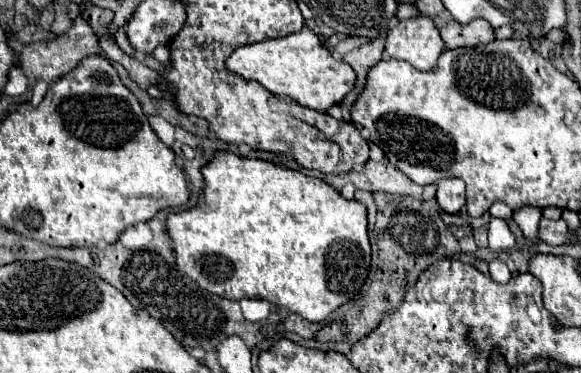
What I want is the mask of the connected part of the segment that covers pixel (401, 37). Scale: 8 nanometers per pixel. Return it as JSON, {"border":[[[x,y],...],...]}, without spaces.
{"border":[[[426,16],[402,20],[388,30],[386,52],[396,60],[410,62],[416,70],[432,70],[444,50],[438,28]]]}

